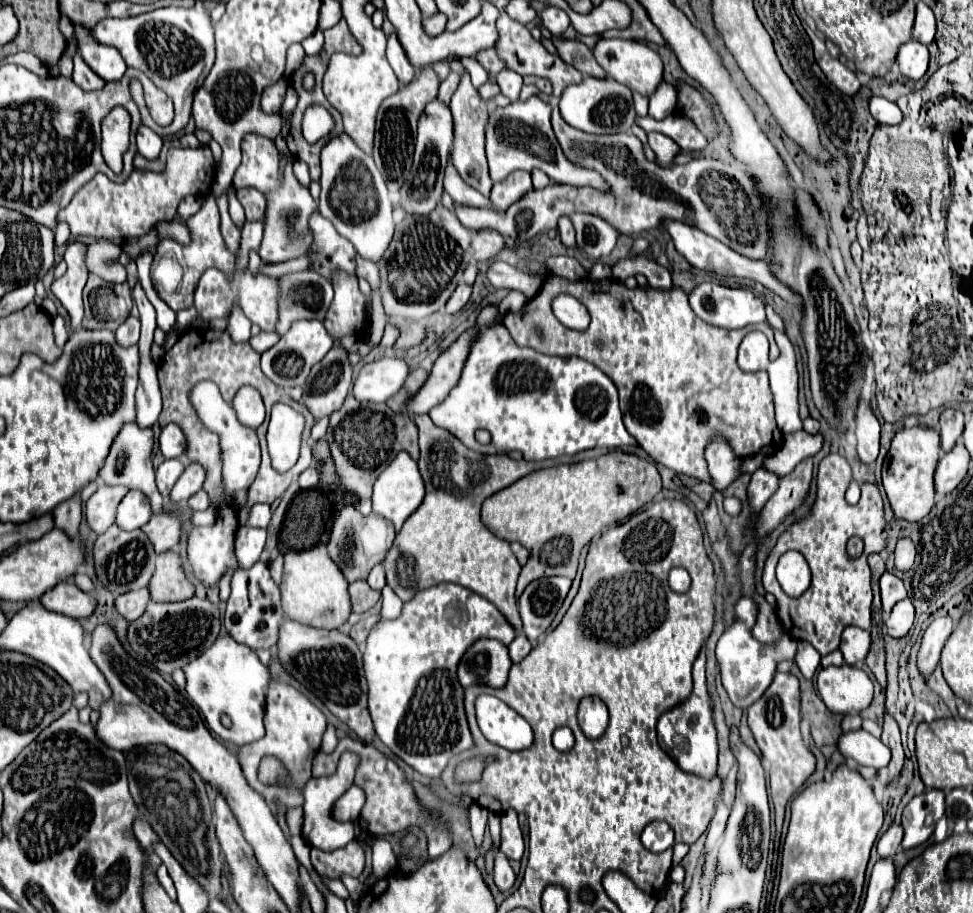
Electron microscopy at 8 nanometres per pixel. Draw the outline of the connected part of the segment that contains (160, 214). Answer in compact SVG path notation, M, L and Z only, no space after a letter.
M207 146L199 150L171 148L167 154L167 168L161 174L137 168L123 184L115 184L105 174L97 174L73 196L71 204L59 212L57 222L67 222L71 236L92 236L107 240L139 238L155 224L173 220L177 206L185 196L207 194L207 188L213 180L213 170L215 162Z

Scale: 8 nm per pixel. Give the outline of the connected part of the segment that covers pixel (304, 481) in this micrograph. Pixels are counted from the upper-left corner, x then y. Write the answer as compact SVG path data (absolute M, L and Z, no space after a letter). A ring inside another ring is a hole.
M311 466L299 476L299 484L301 488L313 488L315 484L319 484L319 478L321 478L321 472L315 466Z

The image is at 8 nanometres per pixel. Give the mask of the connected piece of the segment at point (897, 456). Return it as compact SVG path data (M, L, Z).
M927 426L903 428L895 434L889 450L889 466L883 470L883 488L897 518L917 522L935 506L935 468L941 454L941 436Z

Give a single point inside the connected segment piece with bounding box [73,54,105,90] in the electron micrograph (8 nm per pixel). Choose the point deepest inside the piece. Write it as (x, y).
(83, 76)

